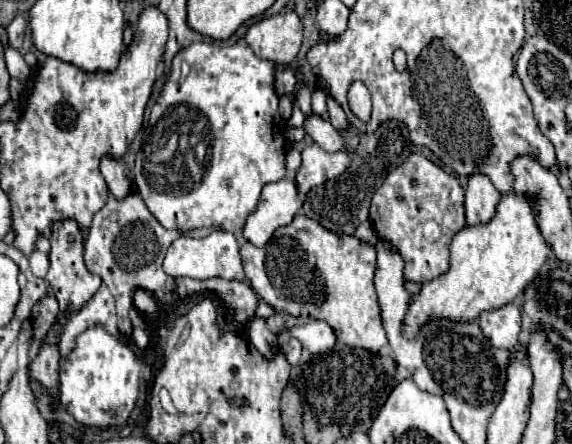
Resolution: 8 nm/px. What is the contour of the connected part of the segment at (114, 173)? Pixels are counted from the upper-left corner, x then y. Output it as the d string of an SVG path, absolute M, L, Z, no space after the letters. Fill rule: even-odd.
M106 156L100 162L100 170L102 170L102 176L108 184L110 194L118 200L124 200L130 194L130 180L128 180L128 170L126 170L124 162Z

